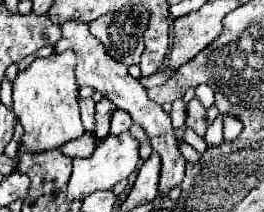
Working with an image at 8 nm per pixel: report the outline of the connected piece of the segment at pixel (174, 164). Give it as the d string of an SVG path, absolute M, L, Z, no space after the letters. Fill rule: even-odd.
M64 22L62 24L62 40L56 44L56 52L64 52L64 50L74 50L78 56L78 64L76 64L76 84L82 86L92 86L94 90L98 90L104 98L108 98L116 108L128 112L132 116L132 120L136 124L140 124L146 134L152 140L152 150L160 154L162 160L162 170L160 170L160 192L166 196L174 186L178 186L184 178L184 164L186 160L182 158L182 154L178 152L178 140L170 122L170 114L162 110L162 106L158 106L156 102L152 102L146 96L144 86L134 80L132 76L128 76L128 68L120 62L116 62L114 58L110 58L104 50L104 46L92 36L88 34L88 24L84 22Z

